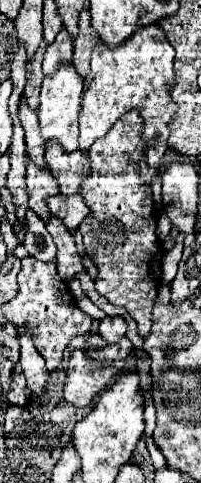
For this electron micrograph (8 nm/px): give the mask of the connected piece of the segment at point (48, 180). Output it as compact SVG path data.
M33 162L27 164L27 192L29 192L29 208L41 216L41 220L49 220L51 212L47 208L47 198L57 196L59 188L51 172L39 170Z

